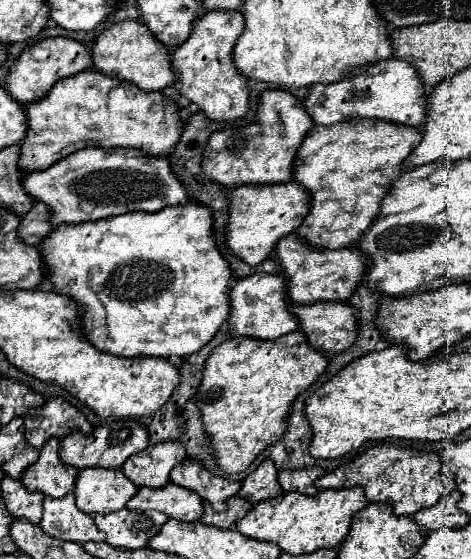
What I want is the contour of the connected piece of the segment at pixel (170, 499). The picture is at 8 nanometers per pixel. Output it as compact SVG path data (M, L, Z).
M172 482L166 488L138 488L136 496L126 502L126 508L140 512L156 510L184 522L196 522L204 512L200 496Z

